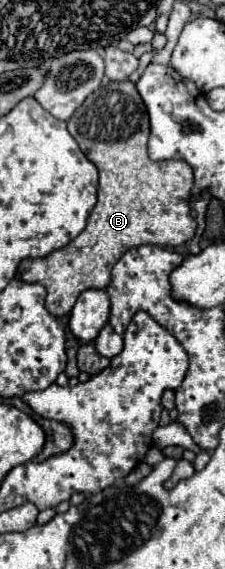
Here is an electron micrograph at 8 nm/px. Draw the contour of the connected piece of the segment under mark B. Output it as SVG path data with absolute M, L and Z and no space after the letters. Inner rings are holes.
M107 83L97 89L73 113L67 125L83 153L99 169L97 205L89 215L85 231L67 249L57 249L43 259L25 259L19 265L19 275L25 283L45 285L45 307L55 317L67 315L81 291L105 289L111 281L113 265L131 247L179 247L191 241L197 229L191 217L193 167L185 161L159 163L147 157L149 117L135 83ZM175 195L179 195L179 203Z

